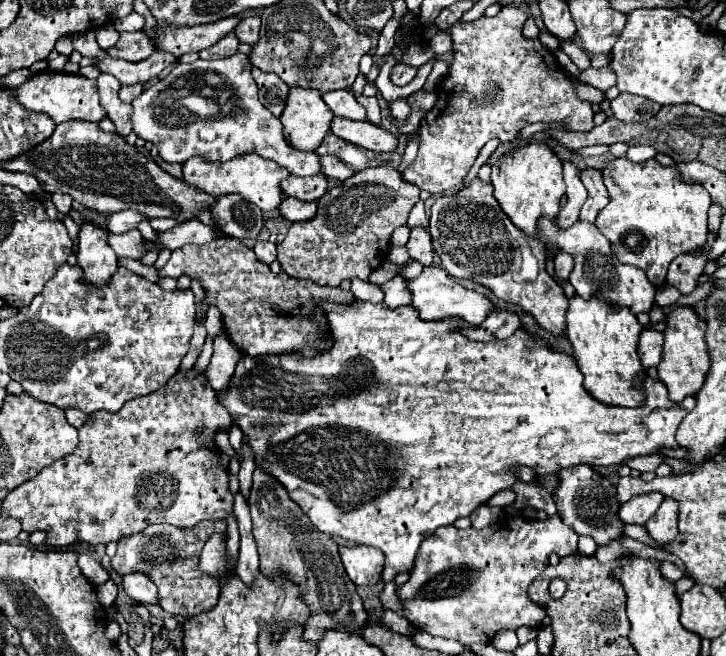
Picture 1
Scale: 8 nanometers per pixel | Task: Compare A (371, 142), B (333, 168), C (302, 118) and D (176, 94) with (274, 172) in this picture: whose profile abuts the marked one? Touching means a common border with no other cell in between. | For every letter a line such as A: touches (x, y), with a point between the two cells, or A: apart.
A: apart
B: apart
C: apart
D: touches (240, 155)

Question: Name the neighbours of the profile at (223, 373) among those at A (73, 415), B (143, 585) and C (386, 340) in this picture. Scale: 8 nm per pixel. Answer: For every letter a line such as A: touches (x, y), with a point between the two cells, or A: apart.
A: apart
B: apart
C: touches (231, 378)

